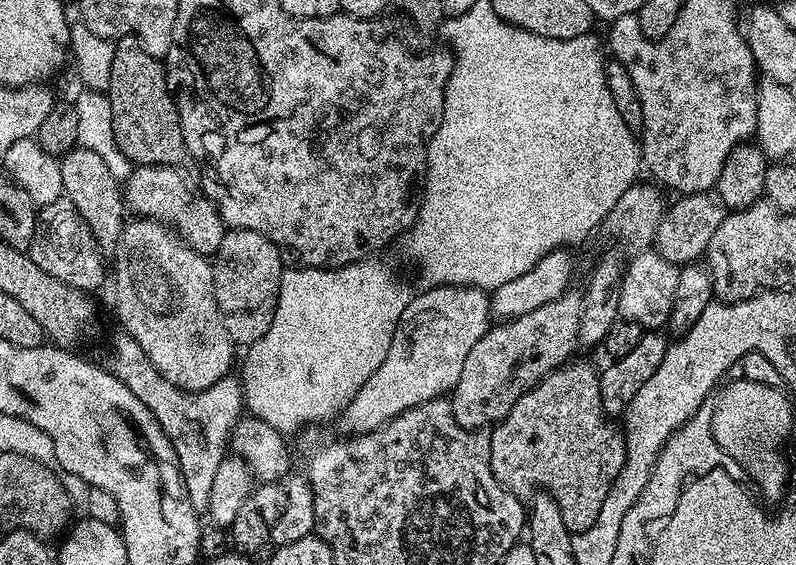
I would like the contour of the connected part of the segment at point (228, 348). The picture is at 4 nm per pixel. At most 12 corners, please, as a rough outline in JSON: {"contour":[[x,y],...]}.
{"contour":[[167,224],[118,238],[116,316],[187,392],[238,348],[211,259]]}

